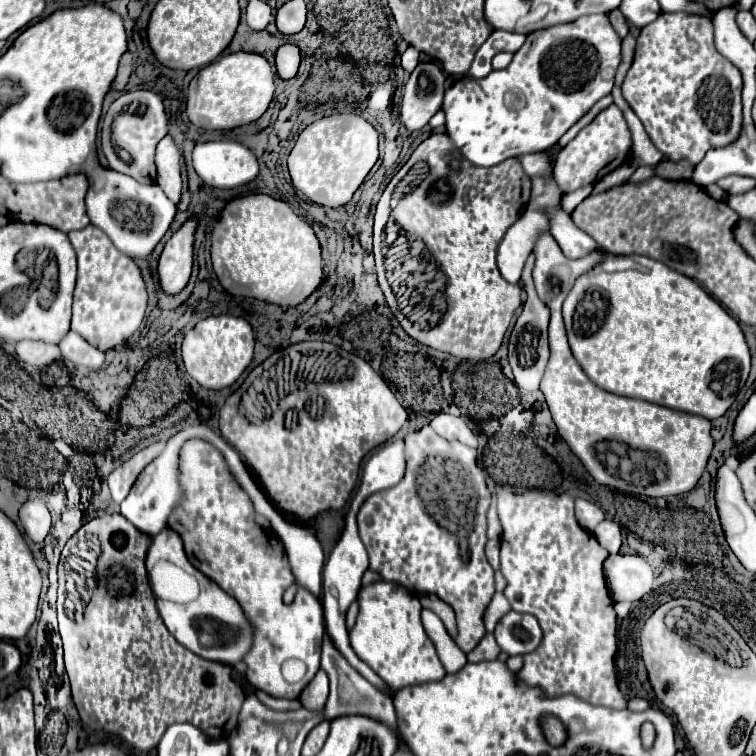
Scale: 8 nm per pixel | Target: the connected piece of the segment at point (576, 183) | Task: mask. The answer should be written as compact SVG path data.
M617 105L607 107L601 111L587 127L583 127L575 139L571 139L555 157L553 161L553 175L563 193L575 191L577 187L583 187L587 183L595 183L601 177L605 177L609 171L617 169L621 163L625 163L631 157L631 133L627 129L627 123L617 109Z

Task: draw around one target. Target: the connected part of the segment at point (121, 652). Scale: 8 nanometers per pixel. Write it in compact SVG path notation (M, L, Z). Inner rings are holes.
M103 515L89 521L81 529L91 533L93 539L97 537L97 545L101 549L95 563L93 589L85 591L85 595L91 591L91 597L85 605L81 605L81 617L73 615L69 621L59 621L59 633L65 649L65 669L81 721L91 729L115 733L141 751L155 749L163 731L173 723L191 723L215 739L229 737L229 733L237 727L237 715L245 699L243 689L231 679L229 665L207 661L191 653L167 631L157 613L155 597L147 581L145 555L149 549L149 537L135 529L123 515ZM115 535L123 535L125 545L117 547L113 543Z

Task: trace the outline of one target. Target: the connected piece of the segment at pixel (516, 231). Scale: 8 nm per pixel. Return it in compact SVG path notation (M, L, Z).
M525 211L505 233L497 249L497 267L509 283L519 283L525 259L529 257L539 233L549 231L549 219L541 211Z

